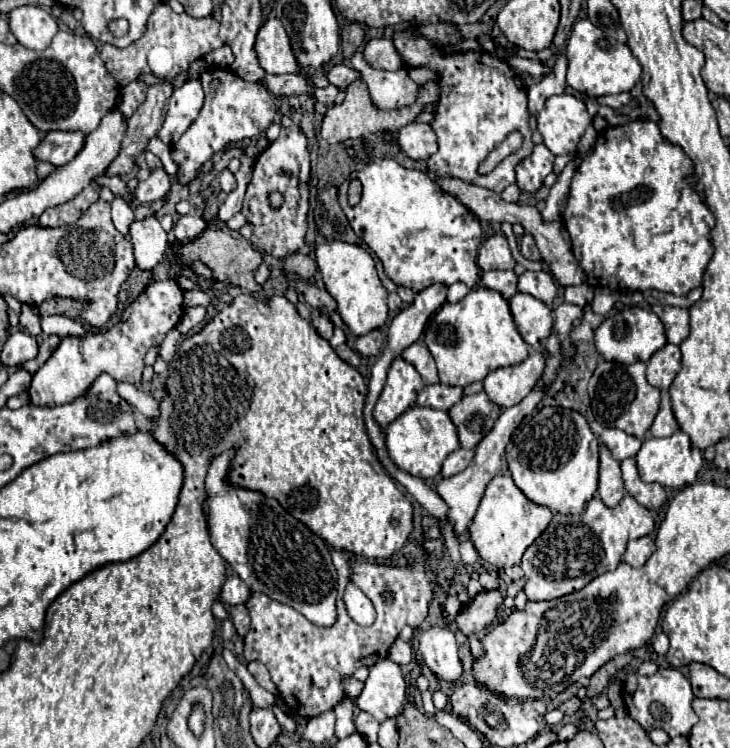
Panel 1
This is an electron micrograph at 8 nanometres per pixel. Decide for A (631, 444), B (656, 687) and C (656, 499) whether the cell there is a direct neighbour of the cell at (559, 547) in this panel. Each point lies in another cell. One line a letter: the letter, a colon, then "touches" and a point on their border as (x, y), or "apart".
A: apart
B: apart
C: touches (638, 502)

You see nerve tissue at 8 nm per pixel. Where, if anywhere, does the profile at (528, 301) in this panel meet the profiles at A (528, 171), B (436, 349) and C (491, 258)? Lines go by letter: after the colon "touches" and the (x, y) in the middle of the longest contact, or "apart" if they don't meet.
A: apart
B: touches (516, 326)
C: apart

